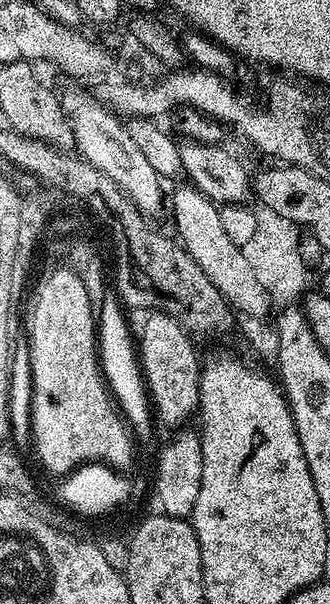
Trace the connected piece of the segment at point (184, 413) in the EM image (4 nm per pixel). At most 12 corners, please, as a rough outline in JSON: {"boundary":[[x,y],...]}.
{"boundary":[[154,311],[136,345],[157,420],[198,411],[200,360],[191,336]]}

